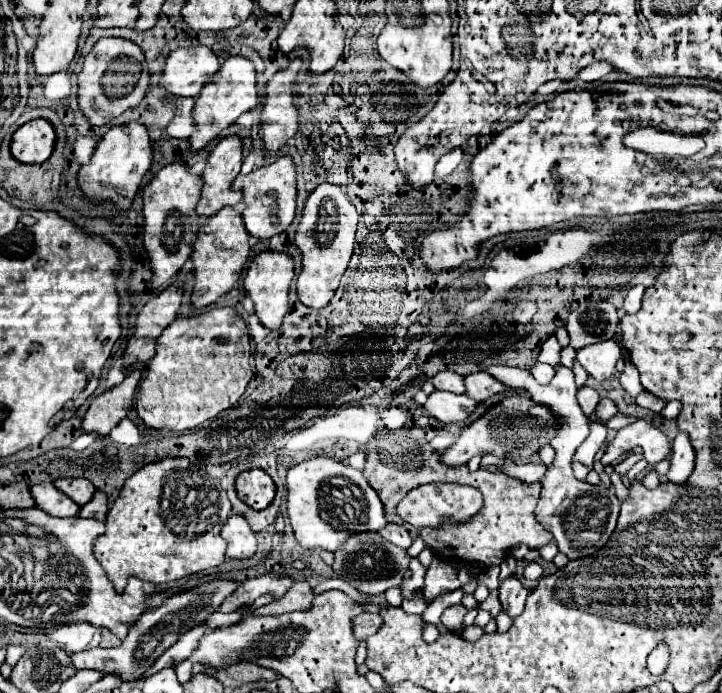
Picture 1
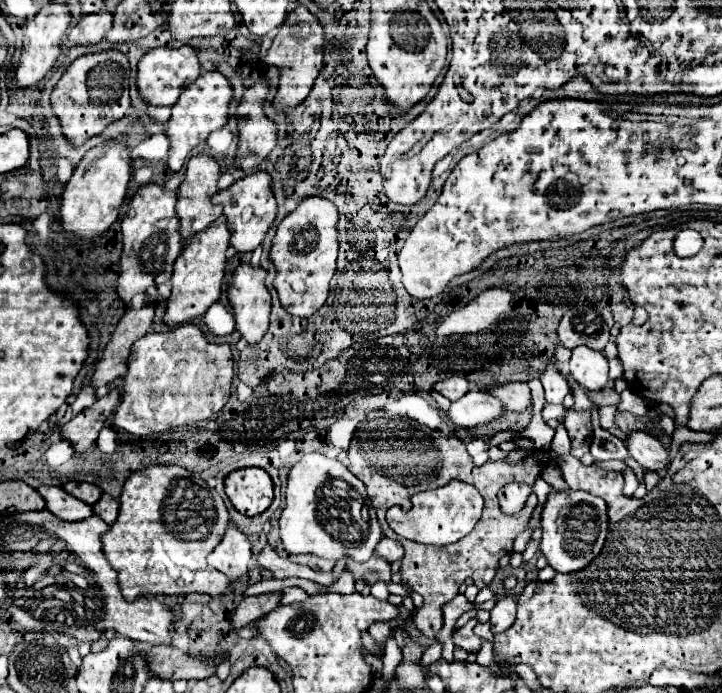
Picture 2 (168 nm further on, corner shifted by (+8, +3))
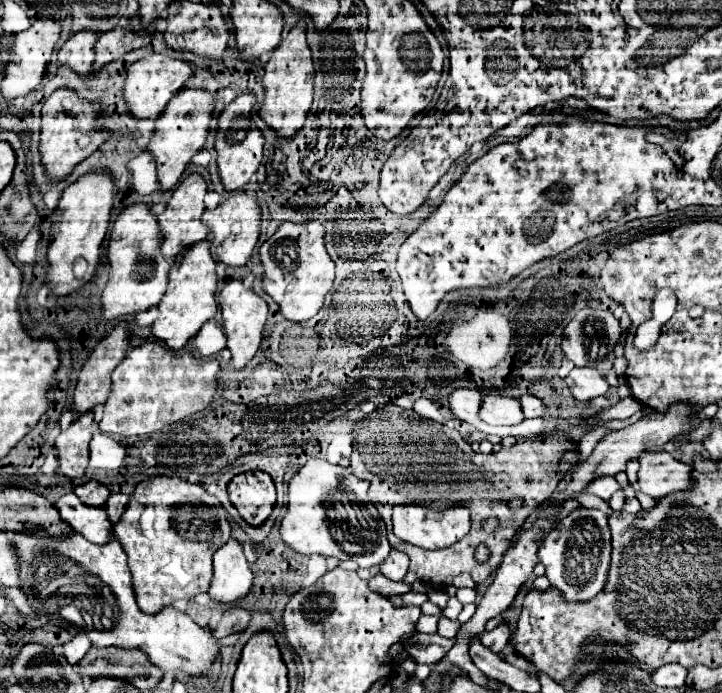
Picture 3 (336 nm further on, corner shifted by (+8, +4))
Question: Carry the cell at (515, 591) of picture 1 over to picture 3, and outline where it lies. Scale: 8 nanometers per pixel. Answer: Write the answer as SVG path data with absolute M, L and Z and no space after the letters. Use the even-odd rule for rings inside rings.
M503 621L493 631L485 631L481 635L481 643L487 645L493 653L499 653L509 643L509 637L511 637L511 625L507 621Z

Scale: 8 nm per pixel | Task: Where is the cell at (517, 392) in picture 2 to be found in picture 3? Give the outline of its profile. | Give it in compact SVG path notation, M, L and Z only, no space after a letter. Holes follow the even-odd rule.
M523 395L523 397L519 397L519 401L521 401L521 409L523 409L525 417L543 417L545 415L545 407L539 397Z

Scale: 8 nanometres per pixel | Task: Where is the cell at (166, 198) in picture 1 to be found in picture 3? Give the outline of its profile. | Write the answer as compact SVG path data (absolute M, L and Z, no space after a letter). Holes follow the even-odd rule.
M147 203L129 205L115 221L109 243L109 281L101 295L105 319L117 319L121 315L131 315L141 309L157 305L167 291L169 263L165 261L159 245L163 243L163 233L159 233L157 215L153 215Z

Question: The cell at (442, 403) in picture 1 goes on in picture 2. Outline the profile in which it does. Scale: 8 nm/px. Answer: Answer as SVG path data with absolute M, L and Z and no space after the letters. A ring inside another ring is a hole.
M471 390L467 392L459 402L453 402L447 418L463 428L473 428L477 424L489 424L497 420L505 412L505 406L501 400L497 400L491 394Z

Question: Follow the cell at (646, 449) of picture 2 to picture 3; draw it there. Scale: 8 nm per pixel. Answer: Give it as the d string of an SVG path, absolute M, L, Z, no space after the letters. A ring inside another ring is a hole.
M667 451L643 453L639 463L639 489L653 499L691 487L691 467L677 461Z

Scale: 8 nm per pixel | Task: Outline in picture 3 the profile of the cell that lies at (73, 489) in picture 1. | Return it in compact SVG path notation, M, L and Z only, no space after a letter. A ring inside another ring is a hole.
M87 481L83 485L77 485L73 489L73 493L85 503L85 505L95 505L95 507L103 507L107 503L109 497L109 489L97 481Z

